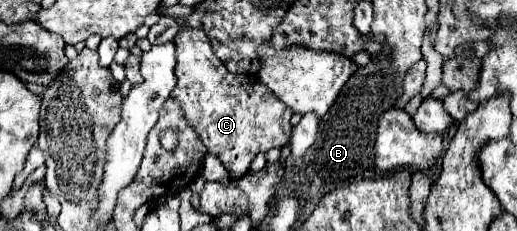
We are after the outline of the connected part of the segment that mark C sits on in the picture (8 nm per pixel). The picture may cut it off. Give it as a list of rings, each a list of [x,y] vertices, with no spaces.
[[[176,18],[176,22],[180,28],[174,38],[178,82],[172,90],[172,98],[180,100],[184,116],[196,128],[198,138],[208,152],[222,160],[232,178],[242,178],[256,154],[268,152],[272,146],[282,148],[288,142],[292,130],[290,116],[294,112],[278,102],[272,90],[268,90],[256,76],[228,72],[226,66],[214,56],[204,30],[188,26],[186,18]]]

